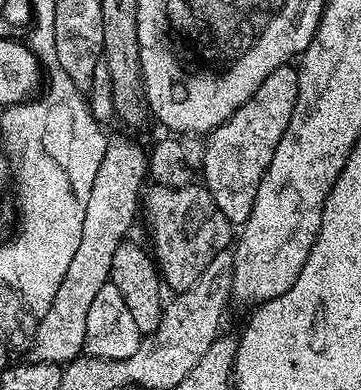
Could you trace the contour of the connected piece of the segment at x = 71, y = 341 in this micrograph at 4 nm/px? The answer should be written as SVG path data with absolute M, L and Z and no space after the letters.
M109 138L108 148L102 157L102 165L98 169L98 177L94 177L94 189L90 189L90 201L86 201L86 218L82 221L82 241L78 241L78 250L74 253L74 257L70 260L70 266L66 268L66 277L62 277L62 285L58 285L58 293L54 293L54 305L50 305L50 309L43 317L37 322L36 336L34 337L34 345L32 346L30 355L37 363L59 363L67 365L77 358L84 351L84 338L86 337L86 313L90 309L90 301L94 301L98 289L102 289L102 285L110 282L110 265L114 261L114 249L118 249L118 245L125 242L128 231L128 226L135 221L136 215L138 219L138 204L142 199L142 190L140 186L143 185L144 179L146 183L146 176L148 175L148 151L145 148L140 148L138 144L132 139L115 139Z

